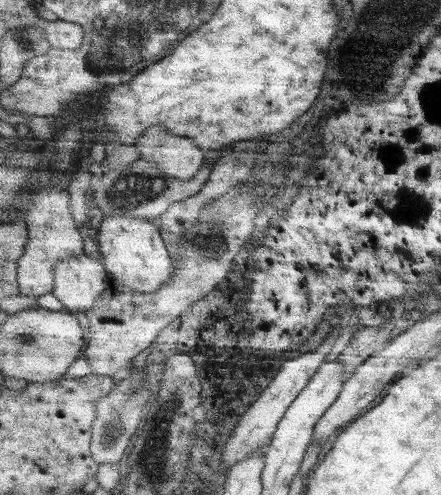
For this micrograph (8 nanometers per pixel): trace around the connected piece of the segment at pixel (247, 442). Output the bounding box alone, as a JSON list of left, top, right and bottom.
[225,339,338,469]

